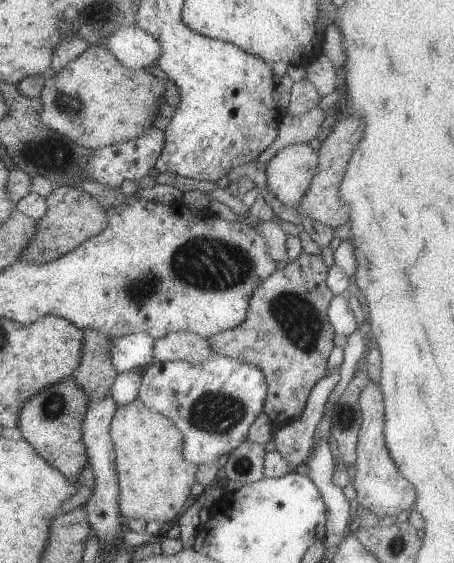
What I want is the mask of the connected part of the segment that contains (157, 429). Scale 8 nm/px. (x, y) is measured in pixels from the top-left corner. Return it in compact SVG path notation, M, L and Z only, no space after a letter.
M137 397L131 404L118 406L110 422L109 434L114 444L115 468L118 474L118 509L121 516L141 519L145 523L157 520L167 526L185 506L189 490L195 482L198 466L184 459L182 434L162 414L147 408Z

